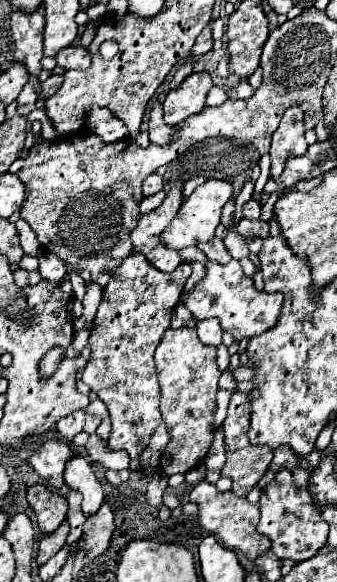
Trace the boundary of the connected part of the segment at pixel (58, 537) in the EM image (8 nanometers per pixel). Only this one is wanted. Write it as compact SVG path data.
M63 521L61 527L59 527L57 531L45 535L45 537L41 539L41 543L39 543L37 563L39 563L39 565L47 563L47 561L49 561L49 559L51 559L51 557L53 557L53 555L63 547L63 545L65 545L67 535L69 535L69 523L67 523L67 521Z

